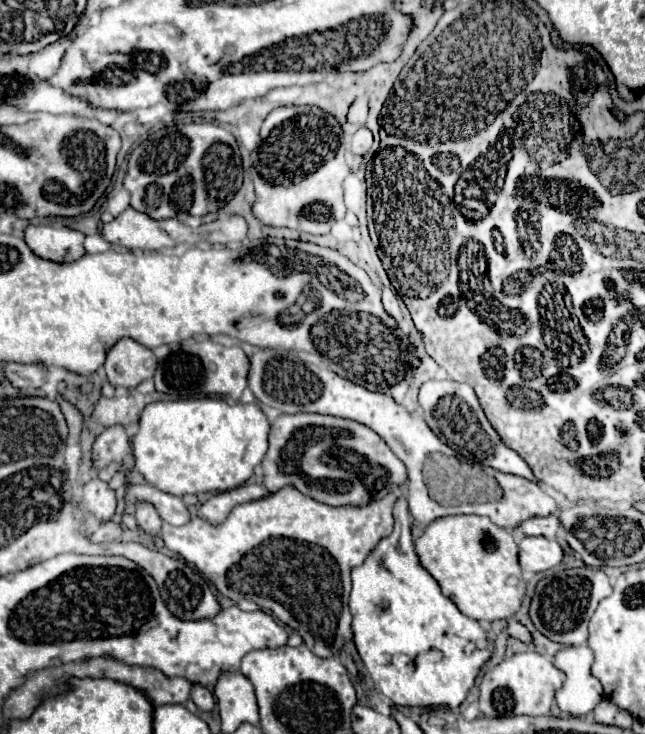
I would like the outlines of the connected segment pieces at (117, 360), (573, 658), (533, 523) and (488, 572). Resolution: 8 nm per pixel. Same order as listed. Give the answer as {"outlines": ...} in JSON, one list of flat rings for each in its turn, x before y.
{"outlines":[[[124,338,110,348,106,362,106,376,114,388,136,388,156,372,156,356,132,338]],[[586,644,562,648,554,656,554,666,566,674,566,682,556,692,556,704,562,712,586,716,604,698,600,680,592,676,592,662,594,652]],[[546,516,546,518,532,518,518,526,518,532,524,536,544,536,544,538,556,538,558,530,562,528,562,522,558,516]],[[446,516,426,526,414,544,420,564,468,618,494,622,512,618,520,610,526,580,518,562,518,544,506,528,492,524,484,516]]]}

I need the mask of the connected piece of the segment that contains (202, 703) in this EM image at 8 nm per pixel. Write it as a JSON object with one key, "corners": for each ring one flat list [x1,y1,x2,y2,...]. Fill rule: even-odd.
{"corners":[[194,684,192,686,192,696,190,698,202,710,212,710,214,708,214,694,206,686,202,686,202,684]]}

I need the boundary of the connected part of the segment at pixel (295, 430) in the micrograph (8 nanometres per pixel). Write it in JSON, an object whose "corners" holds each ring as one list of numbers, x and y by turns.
{"corners":[[282,414,270,424,268,442,270,448,262,460,268,492,292,484,314,500,344,506,366,504,404,486,404,462,374,430,354,420,324,414]]}

